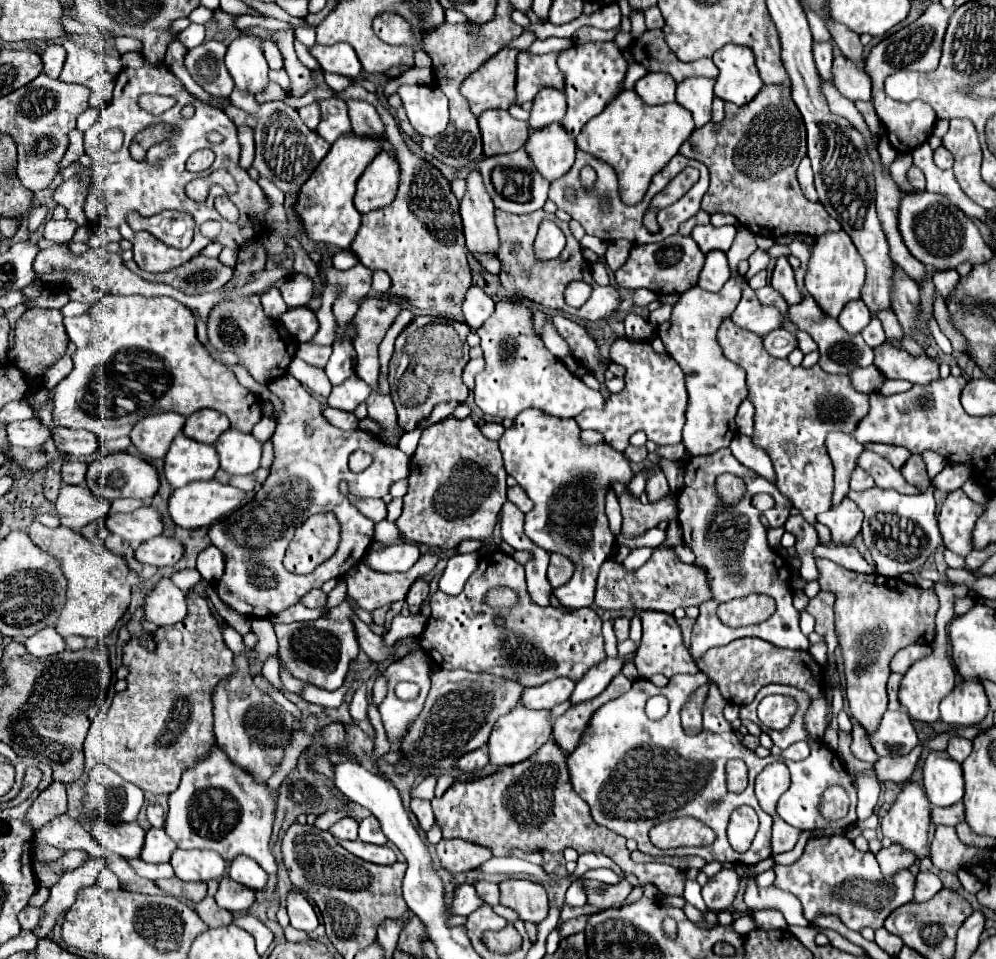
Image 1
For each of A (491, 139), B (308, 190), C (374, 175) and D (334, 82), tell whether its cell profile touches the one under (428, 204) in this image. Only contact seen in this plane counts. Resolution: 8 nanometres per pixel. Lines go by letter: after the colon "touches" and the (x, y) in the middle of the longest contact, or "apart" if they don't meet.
A: apart
B: touches (357, 231)
C: touches (396, 191)
D: touches (343, 89)

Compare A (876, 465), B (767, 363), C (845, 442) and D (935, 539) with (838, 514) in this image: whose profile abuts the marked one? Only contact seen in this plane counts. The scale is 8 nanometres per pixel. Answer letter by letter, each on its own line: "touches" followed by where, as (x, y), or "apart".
A: apart
B: touches (821, 512)
C: touches (839, 502)
D: touches (862, 519)

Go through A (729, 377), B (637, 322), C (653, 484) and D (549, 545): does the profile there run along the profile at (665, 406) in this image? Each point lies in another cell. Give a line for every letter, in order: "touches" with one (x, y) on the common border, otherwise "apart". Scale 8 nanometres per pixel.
A: touches (686, 390)
B: touches (636, 341)
C: apart
D: touches (613, 447)

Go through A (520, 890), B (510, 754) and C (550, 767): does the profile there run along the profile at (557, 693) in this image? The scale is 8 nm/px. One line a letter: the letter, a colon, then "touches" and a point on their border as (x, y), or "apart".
A: apart
B: touches (532, 709)
C: apart

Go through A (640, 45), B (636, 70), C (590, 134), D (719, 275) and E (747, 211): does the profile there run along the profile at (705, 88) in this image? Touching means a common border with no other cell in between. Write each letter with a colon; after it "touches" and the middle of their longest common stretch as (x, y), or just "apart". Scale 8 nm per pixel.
A: touches (695, 76)
B: apart
C: touches (687, 110)
D: apart
E: touches (703, 125)

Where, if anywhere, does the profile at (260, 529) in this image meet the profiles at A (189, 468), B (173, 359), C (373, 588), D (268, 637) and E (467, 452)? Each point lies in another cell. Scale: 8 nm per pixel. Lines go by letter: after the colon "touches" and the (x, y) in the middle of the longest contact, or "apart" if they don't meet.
A: apart
B: touches (260, 408)
C: touches (351, 568)
D: touches (260, 617)
E: touches (409, 467)

